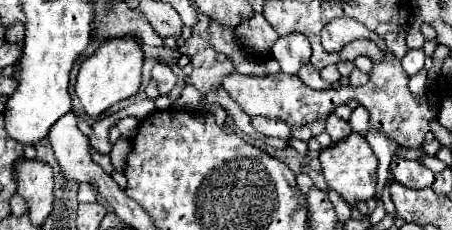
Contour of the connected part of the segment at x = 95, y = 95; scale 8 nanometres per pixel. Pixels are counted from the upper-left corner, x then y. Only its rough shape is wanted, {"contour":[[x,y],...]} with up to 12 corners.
{"contour":[[105,40],[83,60],[75,92],[87,116],[137,94],[143,50]]}

